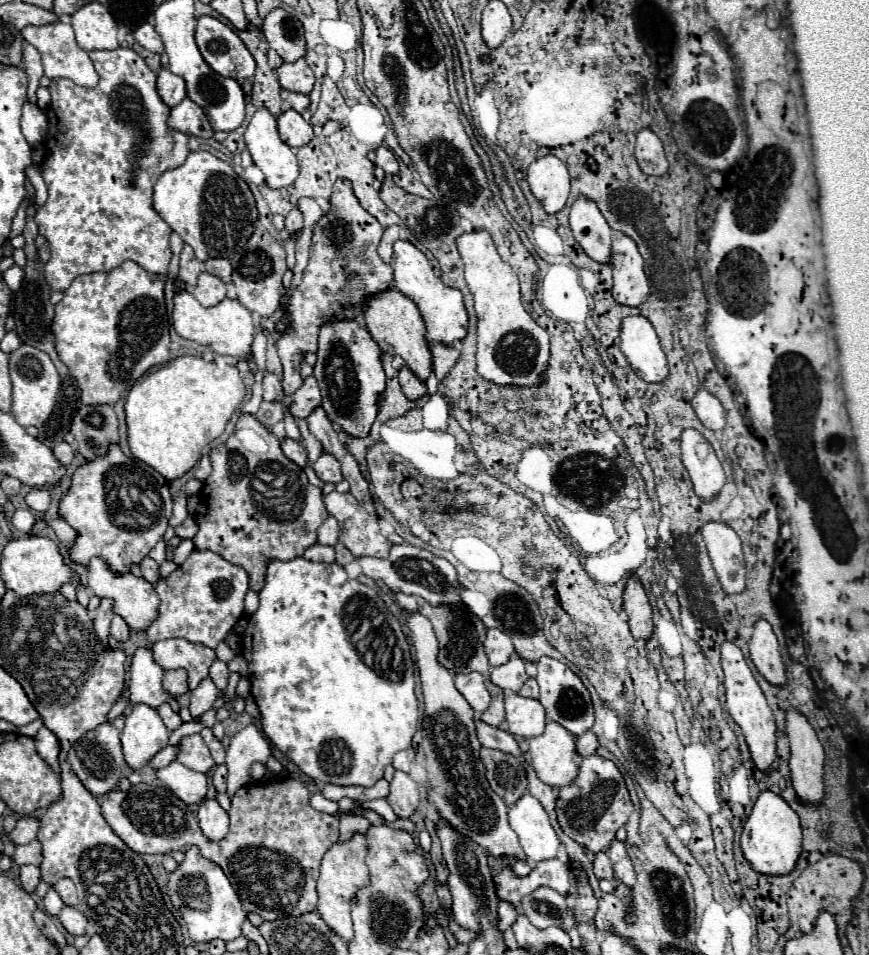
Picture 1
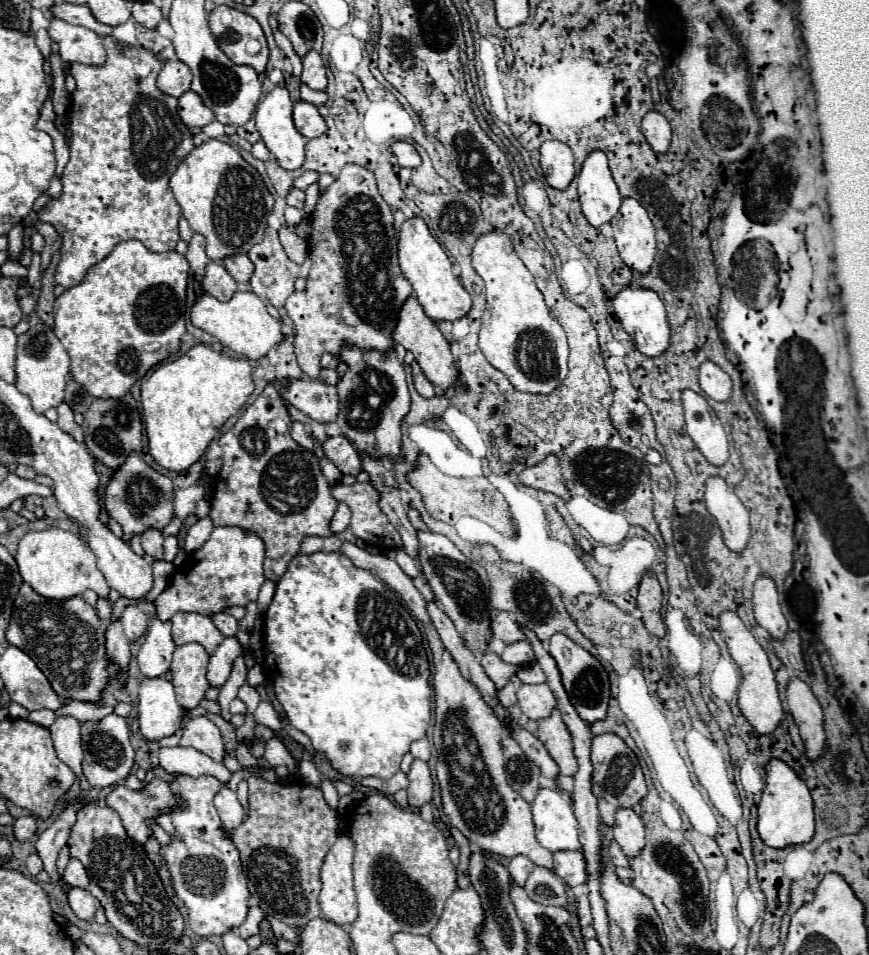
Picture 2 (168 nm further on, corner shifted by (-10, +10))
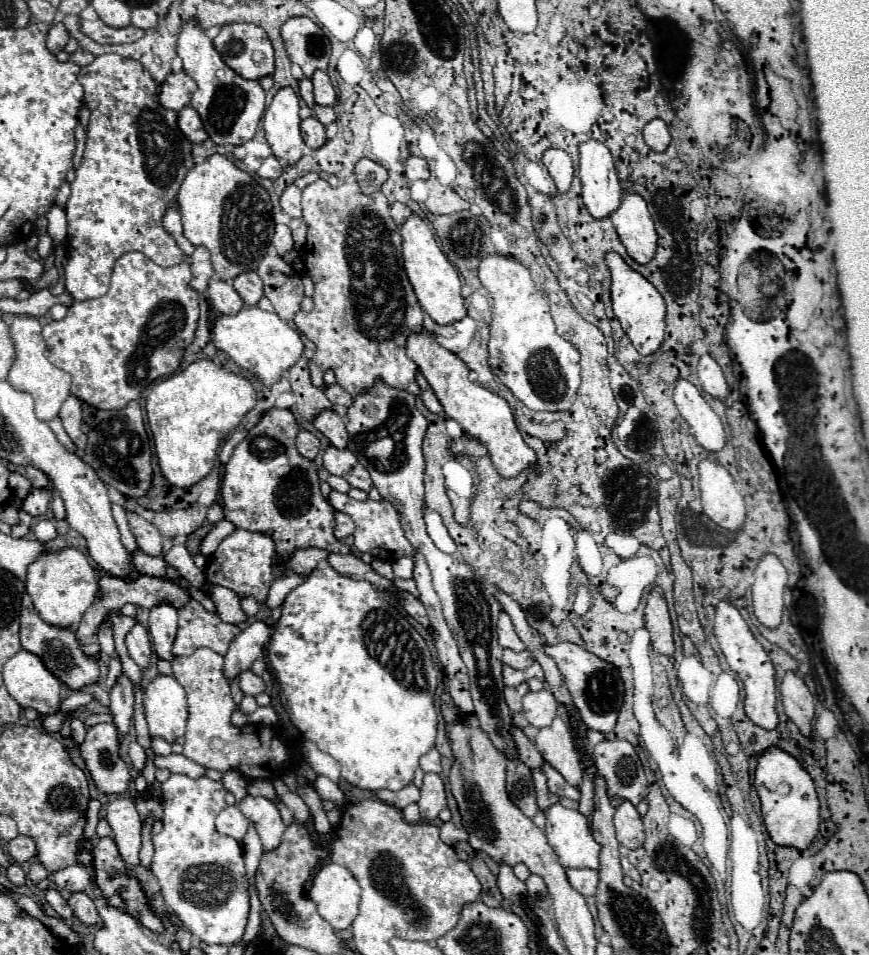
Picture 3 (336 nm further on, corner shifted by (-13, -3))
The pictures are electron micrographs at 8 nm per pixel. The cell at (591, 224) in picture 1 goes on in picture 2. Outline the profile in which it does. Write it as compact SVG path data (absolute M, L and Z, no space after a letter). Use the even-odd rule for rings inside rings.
M592 151L578 177L578 193L582 213L594 229L610 223L622 205L618 187L610 175L606 155L602 151Z

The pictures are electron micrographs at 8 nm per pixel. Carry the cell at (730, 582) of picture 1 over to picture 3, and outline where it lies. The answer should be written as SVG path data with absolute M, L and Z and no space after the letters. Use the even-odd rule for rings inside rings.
M705 458L699 462L699 476L703 512L719 526L739 530L745 522L745 502L727 468L713 458Z

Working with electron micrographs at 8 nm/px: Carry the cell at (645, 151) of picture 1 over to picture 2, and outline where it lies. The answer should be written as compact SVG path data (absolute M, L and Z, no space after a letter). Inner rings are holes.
M648 111L642 119L642 133L656 153L666 153L670 149L670 123L658 111Z

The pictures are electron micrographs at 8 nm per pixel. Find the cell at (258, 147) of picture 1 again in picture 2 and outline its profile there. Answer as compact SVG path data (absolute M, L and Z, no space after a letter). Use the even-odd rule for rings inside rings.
M276 87L274 91L270 91L256 109L256 129L262 137L262 141L266 143L266 147L270 149L270 153L276 157L278 165L286 171L296 171L304 165L304 145L306 145L306 137L298 133L298 129L292 123L292 101L290 95L284 87Z

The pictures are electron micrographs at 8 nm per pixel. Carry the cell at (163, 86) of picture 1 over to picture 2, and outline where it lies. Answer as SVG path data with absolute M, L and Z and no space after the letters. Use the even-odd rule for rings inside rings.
M166 61L164 69L158 75L158 89L172 97L182 97L190 91L192 73L182 61Z

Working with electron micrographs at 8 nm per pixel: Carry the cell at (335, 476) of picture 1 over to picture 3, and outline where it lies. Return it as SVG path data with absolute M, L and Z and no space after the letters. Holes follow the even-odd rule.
M329 446L323 454L323 466L329 470L329 474L345 478L353 488L359 488L365 492L373 488L367 468L361 466L359 460L349 450L337 450Z

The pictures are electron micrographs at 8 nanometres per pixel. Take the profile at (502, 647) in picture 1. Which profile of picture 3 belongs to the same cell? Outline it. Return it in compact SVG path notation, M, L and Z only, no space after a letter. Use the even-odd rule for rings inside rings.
M501 610L501 614L499 614L497 634L499 634L499 644L501 644L503 648L511 648L511 650L515 650L515 652L525 650L525 644L523 644L523 640L517 636L517 632L515 632L515 628L513 628L513 624L511 624L511 618L509 618L503 610Z

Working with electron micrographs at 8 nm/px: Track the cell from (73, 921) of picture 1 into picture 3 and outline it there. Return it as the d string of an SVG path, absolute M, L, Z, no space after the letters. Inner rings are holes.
M75 892L71 894L71 898L67 900L69 906L73 908L75 916L85 922L85 924L97 924L99 922L99 914L97 914L97 908L93 904L93 900L85 894L85 892Z

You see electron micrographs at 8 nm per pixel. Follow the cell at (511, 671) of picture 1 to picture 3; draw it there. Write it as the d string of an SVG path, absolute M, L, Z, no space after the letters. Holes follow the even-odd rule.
M505 650L503 652L503 664L511 666L511 668L517 668L517 670L523 670L523 668L529 668L533 664L533 656L531 656L529 650L523 650L523 652Z

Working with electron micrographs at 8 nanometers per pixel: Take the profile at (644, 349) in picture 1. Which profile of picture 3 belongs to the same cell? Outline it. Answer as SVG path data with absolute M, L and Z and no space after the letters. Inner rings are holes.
M617 252L605 254L605 264L611 270L611 300L613 312L619 318L625 334L631 338L633 346L639 354L653 354L663 344L665 334L665 300L657 292L657 288L645 280L635 268L631 268Z

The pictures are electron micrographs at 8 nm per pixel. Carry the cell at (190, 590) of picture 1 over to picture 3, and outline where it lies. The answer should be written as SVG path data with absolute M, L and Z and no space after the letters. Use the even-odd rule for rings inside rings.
M235 530L231 536L227 536L217 546L215 554L209 556L205 576L209 582L231 588L239 596L253 596L253 598L257 598L257 602L265 602L267 592L273 584L273 572L271 572L271 556L273 554L275 554L275 542L269 534Z

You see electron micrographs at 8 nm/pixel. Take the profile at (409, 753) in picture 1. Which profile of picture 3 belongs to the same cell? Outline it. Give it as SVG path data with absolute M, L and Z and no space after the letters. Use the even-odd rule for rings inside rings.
M433 748L431 752L427 752L421 758L421 770L423 772L441 772L441 754L437 752L437 748Z

